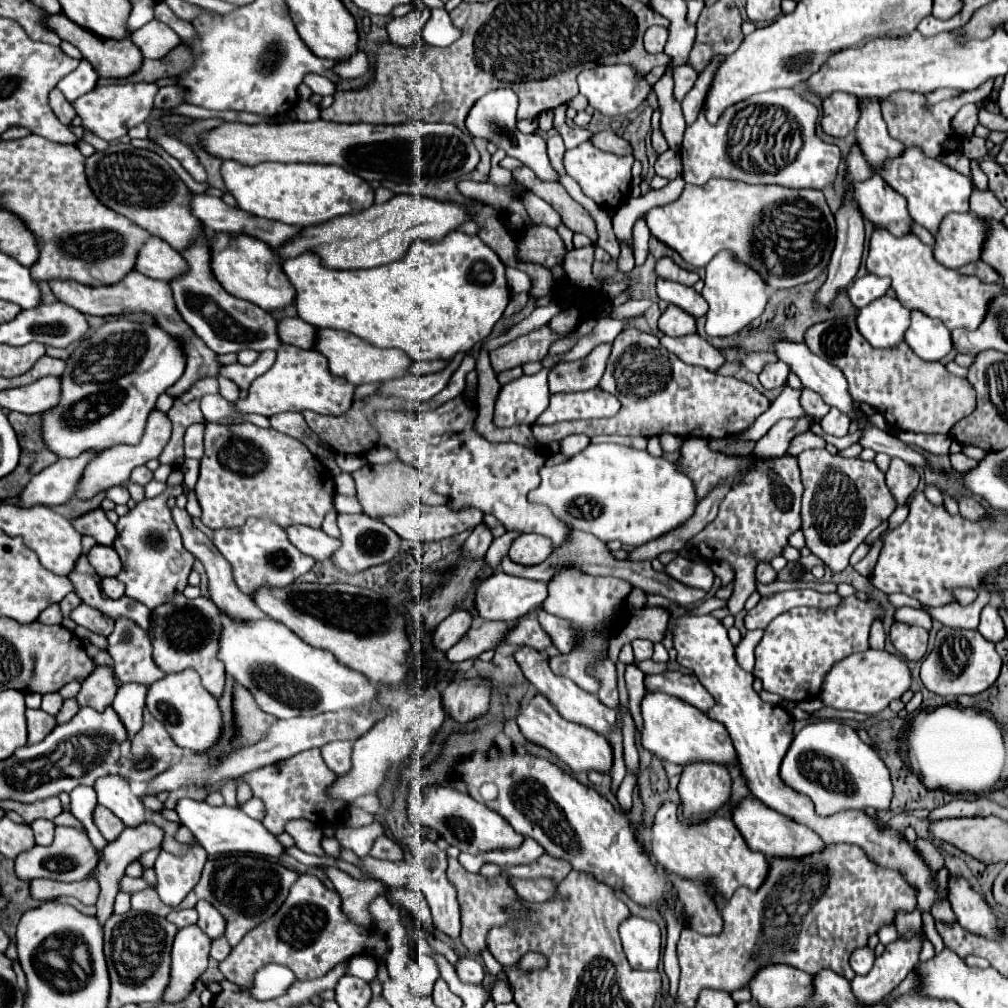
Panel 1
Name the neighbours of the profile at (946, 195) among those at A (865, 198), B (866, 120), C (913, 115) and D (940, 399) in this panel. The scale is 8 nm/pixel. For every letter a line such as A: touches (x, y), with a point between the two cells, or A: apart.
A: touches (899, 193)
B: touches (890, 159)
C: touches (921, 151)
D: apart

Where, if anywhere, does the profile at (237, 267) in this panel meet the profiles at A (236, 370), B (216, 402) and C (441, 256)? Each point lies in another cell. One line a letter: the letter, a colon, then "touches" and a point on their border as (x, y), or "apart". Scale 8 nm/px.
A: apart
B: apart
C: touches (289, 281)

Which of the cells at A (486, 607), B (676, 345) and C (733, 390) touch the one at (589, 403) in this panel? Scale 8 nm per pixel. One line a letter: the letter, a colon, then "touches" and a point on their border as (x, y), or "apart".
A: apart
B: apart
C: touches (589, 418)

